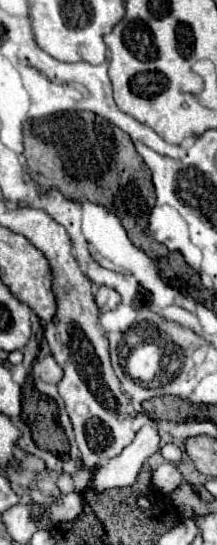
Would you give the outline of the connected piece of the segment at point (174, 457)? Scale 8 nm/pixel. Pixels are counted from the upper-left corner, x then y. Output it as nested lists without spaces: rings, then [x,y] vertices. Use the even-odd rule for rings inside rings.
[[[166,444],[161,448],[161,454],[164,459],[168,461],[181,462],[182,461],[182,452],[181,449],[176,445]]]

